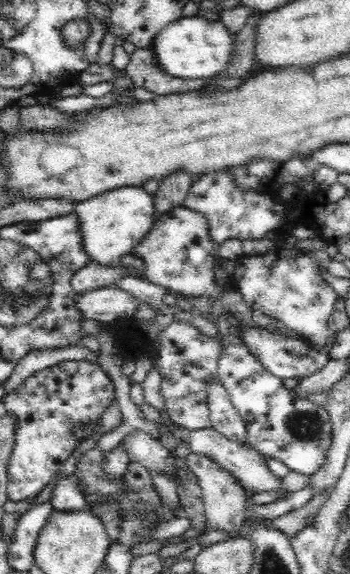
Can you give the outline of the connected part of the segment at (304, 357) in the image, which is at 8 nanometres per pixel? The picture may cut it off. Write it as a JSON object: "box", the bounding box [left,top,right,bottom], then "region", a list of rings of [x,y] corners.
{"box":[221,310,330,381],"region":[[[229,310],[221,313],[227,314],[227,319],[231,322],[230,328],[236,328],[240,331],[240,338],[243,344],[241,346],[247,347],[252,356],[257,357],[258,362],[264,366],[266,370],[273,376],[280,378],[284,381],[289,378],[307,378],[313,376],[323,370],[327,366],[327,362],[330,360],[328,354],[325,351],[316,352],[304,344],[301,340],[291,338],[287,334],[273,330],[271,328],[261,328],[259,326],[248,326],[239,321],[238,318],[234,317]]]}

